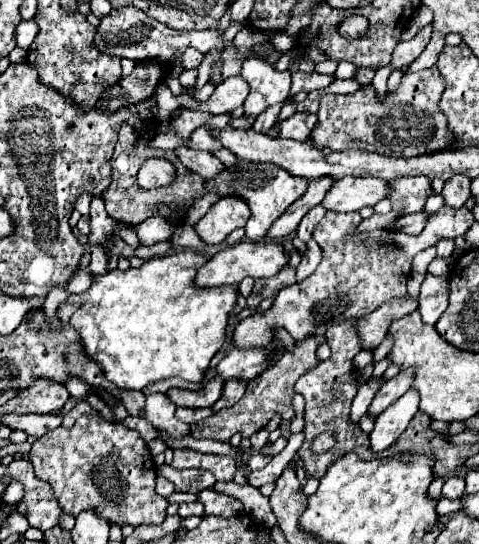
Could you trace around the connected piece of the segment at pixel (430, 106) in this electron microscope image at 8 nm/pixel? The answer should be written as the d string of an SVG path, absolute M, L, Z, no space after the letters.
M431 67L411 75L403 75L397 91L389 93L383 103L375 99L373 85L363 85L353 95L325 95L321 99L317 123L309 135L309 141L317 149L363 149L393 157L417 157L431 151L441 151L451 145L451 131L447 129L443 113L439 113L437 107L441 93L443 77L435 67Z

